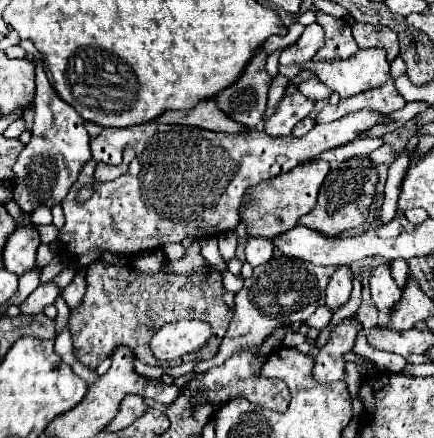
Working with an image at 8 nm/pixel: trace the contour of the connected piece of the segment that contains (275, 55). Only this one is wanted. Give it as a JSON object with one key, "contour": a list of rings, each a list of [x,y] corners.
{"contour":[[[282,47],[281,49],[278,49],[274,51],[272,54],[268,55],[267,60],[266,60],[266,70],[269,73],[269,75],[274,78],[275,76],[278,75],[278,67],[279,67],[279,56],[281,52],[286,49],[286,47]]]}

